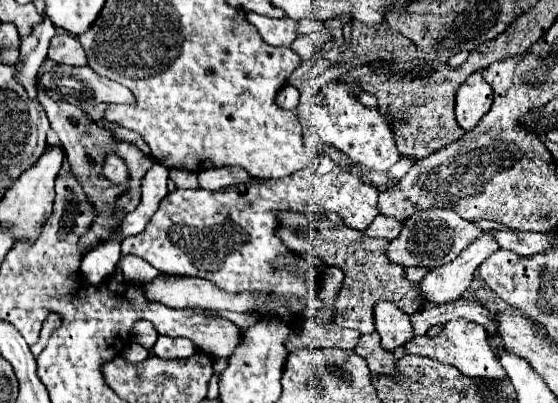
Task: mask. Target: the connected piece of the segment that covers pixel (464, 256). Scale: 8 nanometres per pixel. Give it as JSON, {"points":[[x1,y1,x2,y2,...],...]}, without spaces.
{"points":[[484,232,454,262,430,270,420,282,426,302,440,304,460,298,468,290,474,278,474,270,498,248,500,246,496,246,496,238,492,238,492,232]]}

